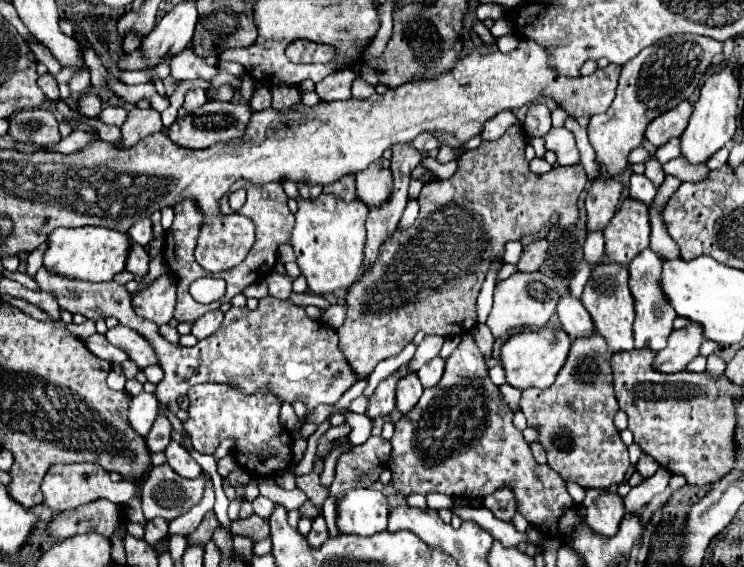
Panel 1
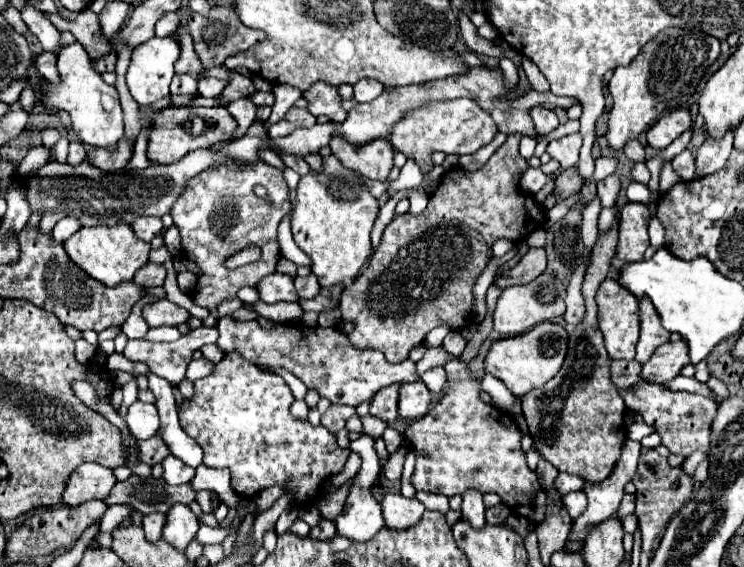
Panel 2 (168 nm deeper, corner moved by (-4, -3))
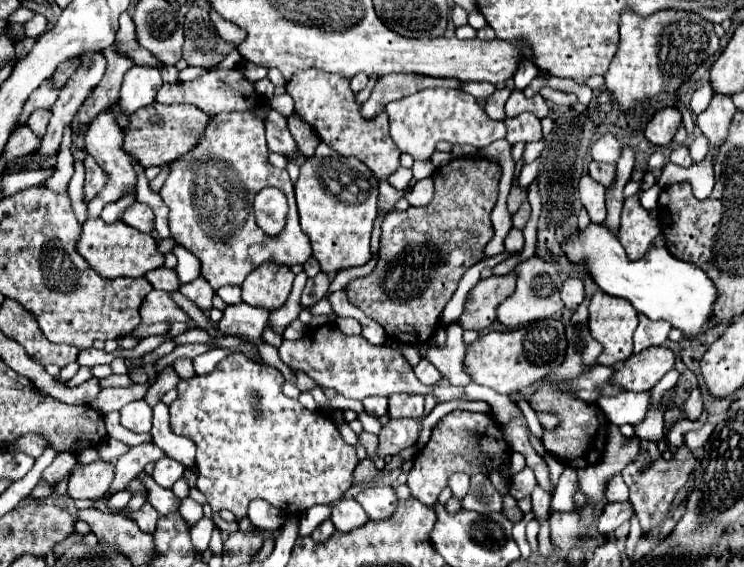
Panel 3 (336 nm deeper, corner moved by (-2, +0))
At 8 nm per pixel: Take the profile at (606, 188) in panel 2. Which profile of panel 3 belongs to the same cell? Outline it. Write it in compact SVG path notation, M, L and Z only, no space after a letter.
M591 161L591 163L589 163L589 175L591 175L597 183L601 183L603 187L609 187L609 185L613 183L613 177L615 177L615 165Z

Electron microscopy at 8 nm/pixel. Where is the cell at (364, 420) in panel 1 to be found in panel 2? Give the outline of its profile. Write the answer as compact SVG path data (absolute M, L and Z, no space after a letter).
M363 434L361 438L357 438L355 442L351 442L351 450L357 452L361 458L363 458L363 464L361 464L361 470L359 474L353 478L355 484L351 488L351 494L345 502L345 508L343 512L335 518L335 526L337 526L337 534L339 536L345 536L349 540L355 540L355 542L365 542L365 540L371 540L385 524L383 524L383 514L381 514L381 508L379 508L379 502L373 498L371 494L371 486L375 484L375 480L379 478L379 472L381 472L381 466L379 466L379 458L377 458L377 452L373 448L373 438Z

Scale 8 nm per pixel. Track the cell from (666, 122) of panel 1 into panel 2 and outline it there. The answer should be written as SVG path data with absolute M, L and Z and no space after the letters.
M673 110L661 116L649 130L647 130L647 144L651 148L663 150L675 138L679 138L687 128L691 128L691 114L689 110Z

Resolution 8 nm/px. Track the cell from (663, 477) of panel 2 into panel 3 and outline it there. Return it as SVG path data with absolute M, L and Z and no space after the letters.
M641 441L639 457L631 465L627 465L621 475L623 475L623 479L625 479L627 487L629 487L629 501L631 501L633 509L635 509L637 519L639 519L645 533L659 527L665 521L677 491L687 483L693 467L695 467L695 457L691 455L691 451L687 447L679 447L673 453L673 459L665 461L655 443Z

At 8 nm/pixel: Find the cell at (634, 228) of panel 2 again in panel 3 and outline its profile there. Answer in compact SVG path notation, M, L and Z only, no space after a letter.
M627 197L621 213L621 227L617 233L627 255L631 259L641 259L659 233L659 221L649 217L649 213L641 207L639 197Z

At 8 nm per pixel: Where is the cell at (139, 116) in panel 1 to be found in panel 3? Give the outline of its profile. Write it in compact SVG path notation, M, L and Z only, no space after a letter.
M85 157L85 201L91 201L103 187L105 187L105 181L109 177L105 177L105 171L97 165L97 161L93 161L93 157Z

